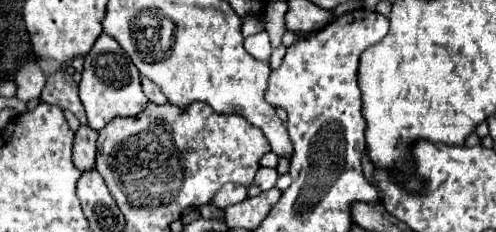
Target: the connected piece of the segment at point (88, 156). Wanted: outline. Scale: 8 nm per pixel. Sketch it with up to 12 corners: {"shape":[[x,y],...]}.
{"shape":[[80,126],[74,140],[74,164],[80,172],[94,170],[96,138]]}

